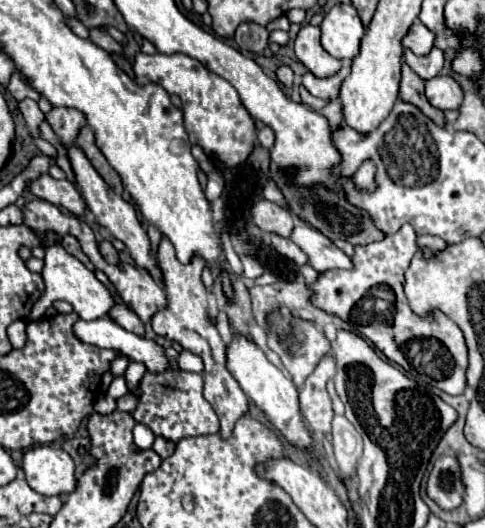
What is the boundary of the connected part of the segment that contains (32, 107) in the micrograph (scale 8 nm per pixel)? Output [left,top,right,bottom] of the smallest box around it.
[20,99,44,137]

